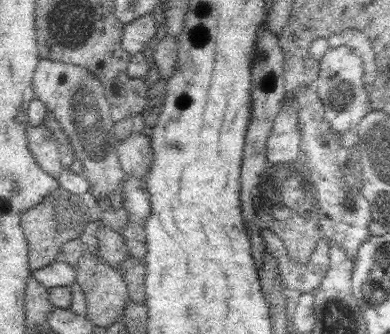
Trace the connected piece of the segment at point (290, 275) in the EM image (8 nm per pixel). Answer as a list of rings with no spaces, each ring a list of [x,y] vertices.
[[[256,228],[256,234],[262,238],[266,252],[276,258],[278,262],[278,274],[282,278],[282,286],[288,294],[314,294],[320,288],[320,282],[324,280],[328,268],[330,268],[330,244],[326,238],[320,238],[310,260],[306,264],[292,262],[292,258],[286,252],[286,246],[280,238],[276,238],[266,228]]]

